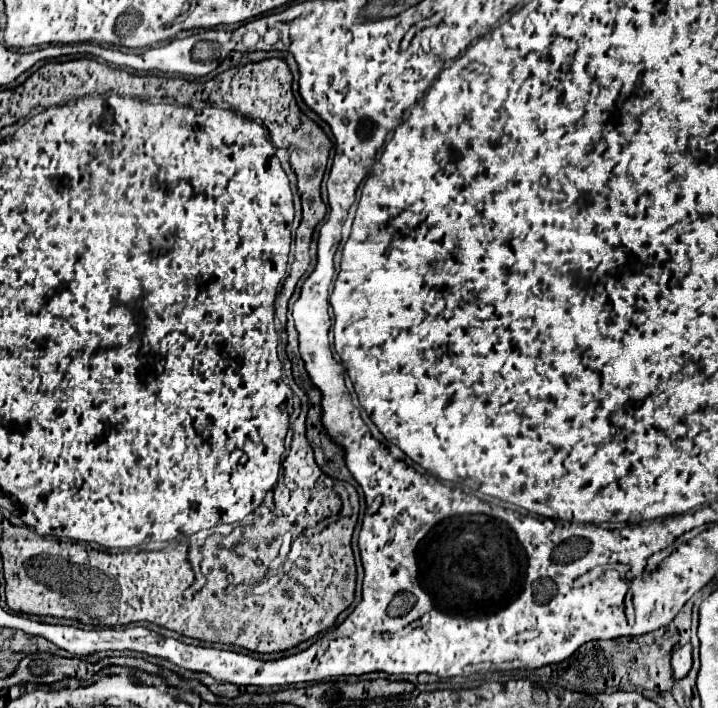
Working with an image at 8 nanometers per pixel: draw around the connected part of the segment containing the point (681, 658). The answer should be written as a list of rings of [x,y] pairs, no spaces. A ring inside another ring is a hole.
[[[685,644],[683,648],[679,648],[673,658],[671,658],[671,664],[673,664],[673,674],[677,680],[685,678],[687,672],[691,670],[691,644]]]

